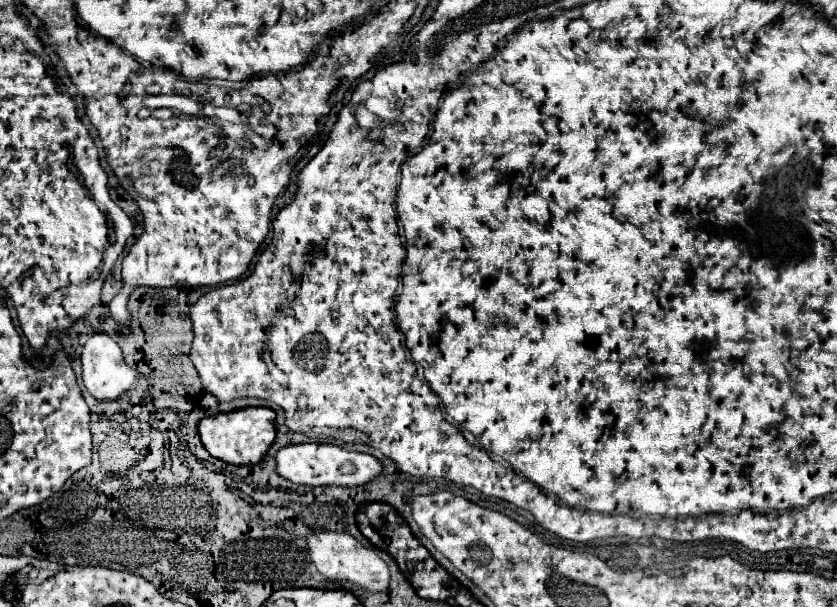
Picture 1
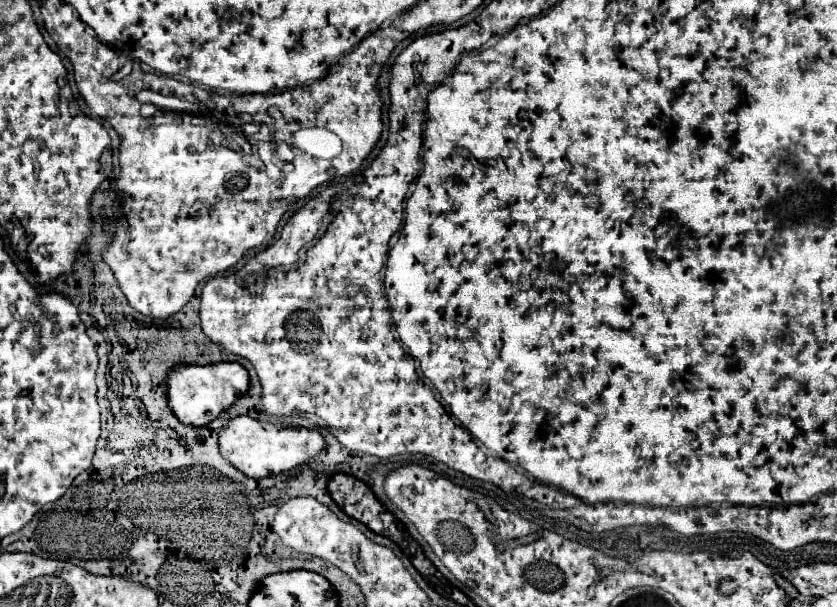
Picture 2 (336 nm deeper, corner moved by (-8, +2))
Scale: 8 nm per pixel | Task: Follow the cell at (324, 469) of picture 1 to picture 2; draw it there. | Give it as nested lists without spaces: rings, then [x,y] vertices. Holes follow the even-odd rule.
[[[238,416],[232,418],[228,424],[220,428],[218,434],[218,446],[220,454],[236,466],[242,474],[250,478],[266,478],[270,474],[286,472],[302,464],[304,460],[310,460],[312,456],[320,454],[324,450],[324,438],[316,430],[308,430],[302,426],[282,424],[282,422],[258,422],[250,416]]]

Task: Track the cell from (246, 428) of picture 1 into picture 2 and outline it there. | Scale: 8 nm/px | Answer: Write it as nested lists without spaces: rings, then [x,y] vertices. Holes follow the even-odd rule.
[[[218,362],[218,364],[206,364],[206,366],[184,364],[168,370],[164,382],[168,388],[168,406],[174,412],[174,416],[182,424],[206,426],[214,418],[218,418],[222,410],[230,408],[238,400],[240,392],[246,392],[248,372],[244,370],[244,366],[236,362]]]

